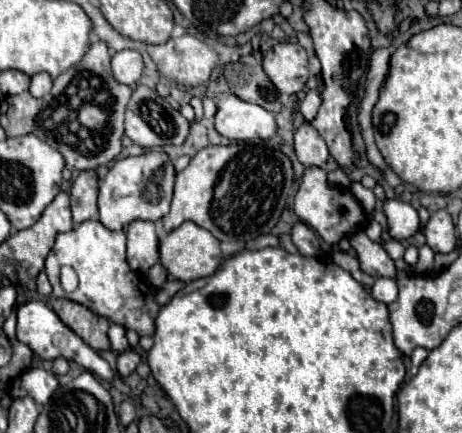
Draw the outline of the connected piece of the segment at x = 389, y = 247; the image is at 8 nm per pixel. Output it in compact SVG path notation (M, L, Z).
M390 239L390 241L382 241L380 245L384 247L384 251L386 251L392 259L400 259L400 257L404 255L404 247L402 247L398 241L394 241L394 239Z

